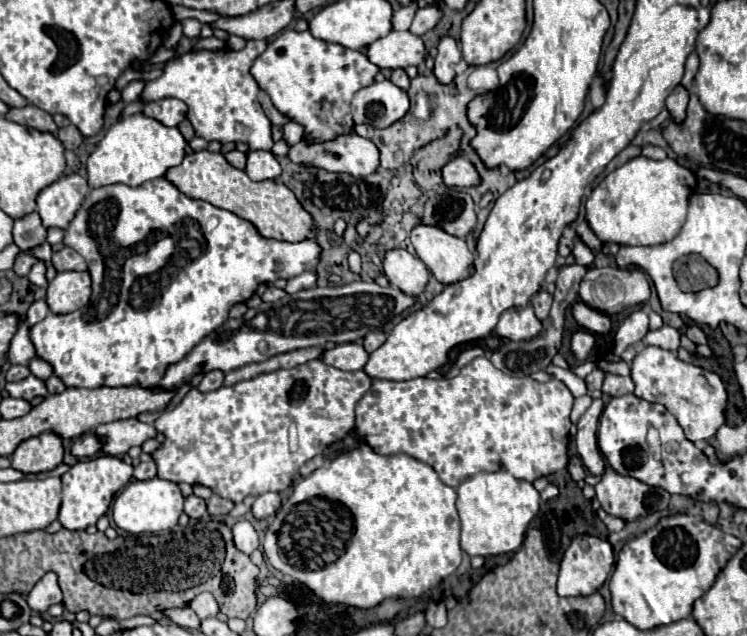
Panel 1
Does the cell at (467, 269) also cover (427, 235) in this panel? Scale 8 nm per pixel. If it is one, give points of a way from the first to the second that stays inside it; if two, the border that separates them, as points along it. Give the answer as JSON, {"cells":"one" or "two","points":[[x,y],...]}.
{"cells":"one","points":[[445,253]]}

